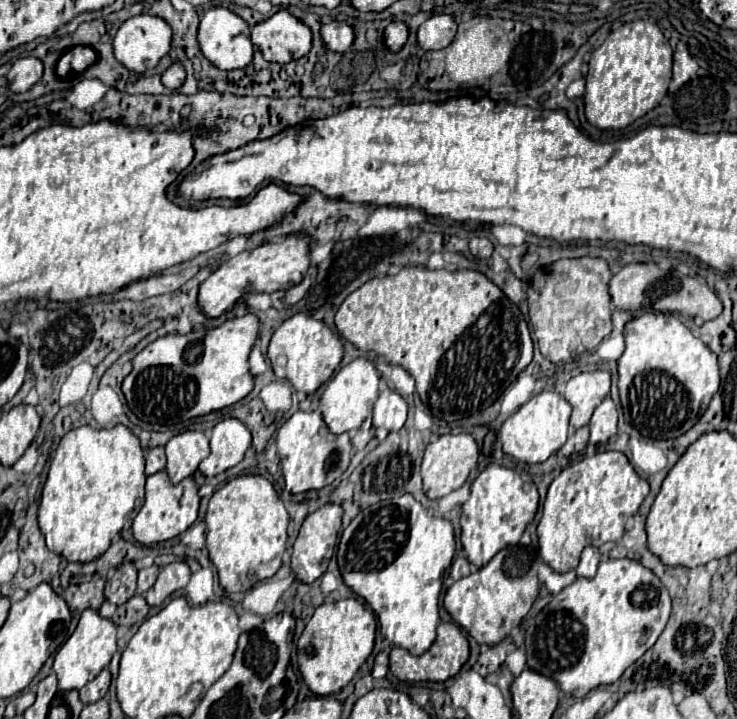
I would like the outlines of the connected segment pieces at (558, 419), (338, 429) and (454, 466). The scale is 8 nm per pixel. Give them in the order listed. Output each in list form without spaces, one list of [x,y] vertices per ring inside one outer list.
[[[542,390],[532,400],[528,400],[520,410],[516,410],[500,428],[500,442],[504,454],[510,454],[522,462],[536,464],[548,460],[568,438],[568,418],[570,418],[570,404],[568,400],[554,392]]]
[[[356,358],[350,364],[340,368],[340,372],[326,384],[320,396],[320,412],[330,432],[342,434],[362,426],[362,422],[372,414],[374,402],[378,400],[378,382],[380,382],[380,376],[374,364],[366,358]]]
[[[444,434],[440,436],[436,442],[430,442],[426,446],[426,452],[424,452],[424,460],[422,460],[422,478],[424,478],[424,492],[428,498],[432,500],[438,500],[454,490],[458,490],[470,470],[476,466],[478,462],[478,444],[476,440],[472,438],[472,434]]]

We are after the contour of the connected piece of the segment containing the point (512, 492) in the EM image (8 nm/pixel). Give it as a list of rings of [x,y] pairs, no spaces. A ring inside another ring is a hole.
[[[488,464],[472,482],[472,494],[462,506],[462,546],[474,566],[484,566],[498,550],[516,544],[538,510],[538,490],[534,482],[524,482],[510,468]]]

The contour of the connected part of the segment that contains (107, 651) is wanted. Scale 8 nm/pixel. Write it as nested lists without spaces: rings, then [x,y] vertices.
[[[92,608],[84,610],[76,630],[54,656],[52,670],[58,676],[58,688],[64,692],[74,688],[80,690],[86,682],[94,680],[104,666],[110,664],[114,652],[116,652],[116,624],[108,618],[102,618],[98,610],[92,610]]]

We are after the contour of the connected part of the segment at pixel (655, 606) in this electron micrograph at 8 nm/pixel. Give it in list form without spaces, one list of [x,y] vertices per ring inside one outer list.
[[[608,558],[600,562],[594,578],[576,578],[538,614],[532,628],[526,630],[528,666],[558,682],[560,690],[574,698],[586,696],[592,688],[616,682],[628,666],[632,666],[648,648],[654,646],[670,618],[670,594],[660,578],[630,558]]]

